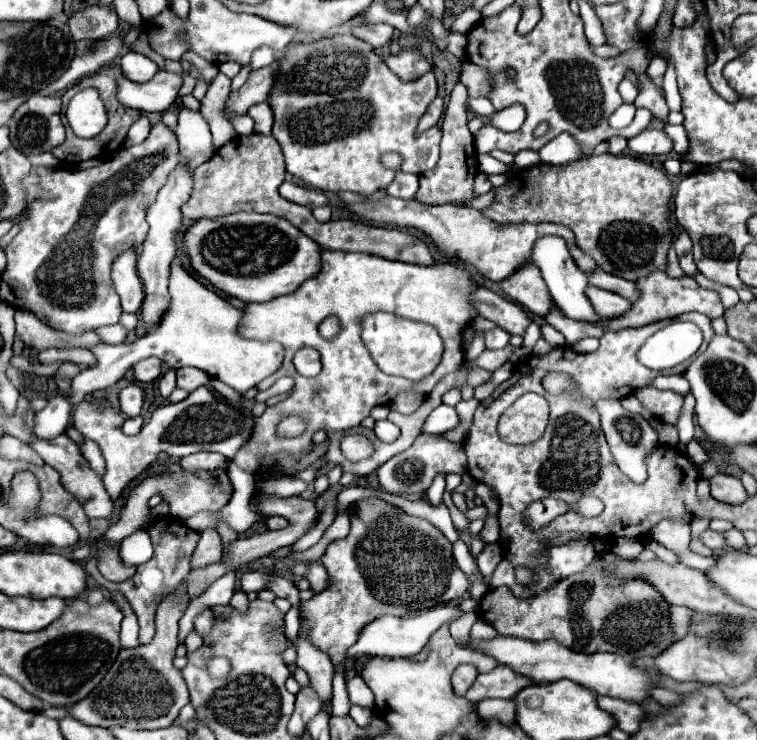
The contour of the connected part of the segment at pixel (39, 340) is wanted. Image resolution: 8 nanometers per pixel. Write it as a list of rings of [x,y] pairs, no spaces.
[[[16,309],[14,321],[15,335],[24,342],[26,347],[32,347],[36,351],[52,347],[58,347],[58,349],[88,348],[102,343],[94,331],[82,333],[80,337],[72,337],[66,332],[44,325],[33,313],[23,309]]]

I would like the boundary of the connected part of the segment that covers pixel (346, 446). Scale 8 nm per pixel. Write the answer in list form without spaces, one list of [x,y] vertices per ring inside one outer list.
[[[346,435],[340,441],[340,449],[346,459],[350,461],[362,461],[374,453],[372,443],[364,435]]]

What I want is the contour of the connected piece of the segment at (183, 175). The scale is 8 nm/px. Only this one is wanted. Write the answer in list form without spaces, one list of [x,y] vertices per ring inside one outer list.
[[[180,161],[180,165],[170,173],[168,183],[160,189],[156,201],[148,207],[148,215],[146,221],[150,225],[146,241],[142,243],[142,253],[138,257],[138,275],[144,283],[144,305],[142,305],[142,321],[146,325],[146,329],[154,327],[162,315],[168,309],[170,303],[170,295],[168,295],[168,275],[170,275],[170,263],[176,255],[178,249],[178,237],[182,233],[182,211],[180,207],[190,199],[192,193],[192,175],[188,173],[188,167],[184,161]]]

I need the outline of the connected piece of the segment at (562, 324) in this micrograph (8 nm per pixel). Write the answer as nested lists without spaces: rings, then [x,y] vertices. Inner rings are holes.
[[[554,307],[552,313],[546,315],[546,321],[566,337],[566,345],[574,345],[576,341],[586,339],[586,337],[602,337],[602,333],[604,333],[604,329],[600,325],[568,319],[566,315],[560,313],[558,307]]]

